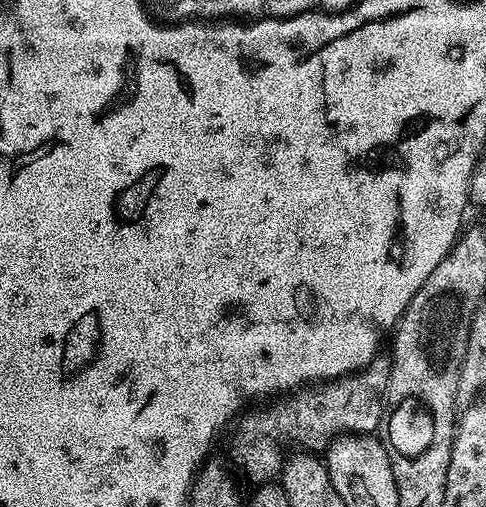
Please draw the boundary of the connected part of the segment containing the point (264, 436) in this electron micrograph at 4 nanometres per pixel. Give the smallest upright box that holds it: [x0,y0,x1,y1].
[229,356,390,484]

